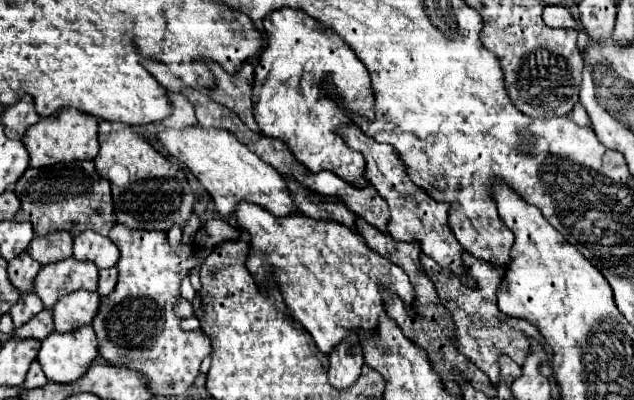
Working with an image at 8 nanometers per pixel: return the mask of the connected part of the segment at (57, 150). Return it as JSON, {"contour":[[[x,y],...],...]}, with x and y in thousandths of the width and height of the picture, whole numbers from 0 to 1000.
{"contour":[[[96,273],[87,288],[65,293],[52,318],[46,318],[46,328],[39,328],[39,343],[36,343],[36,358],[49,393],[49,413],[74,418],[84,408],[103,408],[103,403],[121,403],[121,398],[147,403],[156,378],[153,313],[156,313],[153,293],[134,288],[121,273]]]}

